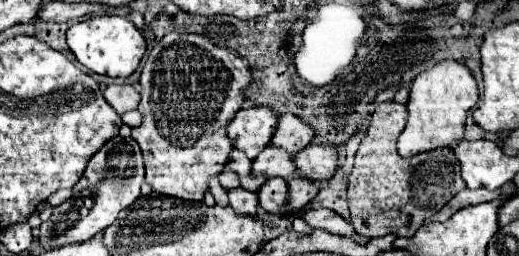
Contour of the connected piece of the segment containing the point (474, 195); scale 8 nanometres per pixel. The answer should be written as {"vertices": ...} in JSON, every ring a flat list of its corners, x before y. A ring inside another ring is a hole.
{"vertices":[[480,188,480,190,462,190,460,194,456,194,456,198,452,198,446,206,444,206,444,210,438,210,436,214,434,214,434,218,432,220,436,220,436,222,446,222,454,212,458,212,460,208,464,208,464,206,472,206,472,204,480,204,480,202,490,202,490,200,494,200,494,198,498,198,500,196,500,190,484,190,484,188]]}

